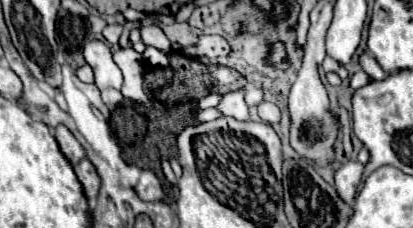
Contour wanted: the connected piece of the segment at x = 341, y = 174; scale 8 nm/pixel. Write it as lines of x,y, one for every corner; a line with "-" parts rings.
346,162
336,172
336,178
334,178
336,190
344,202
348,202
348,204
354,202
362,176
364,176
364,164
360,164
360,162

